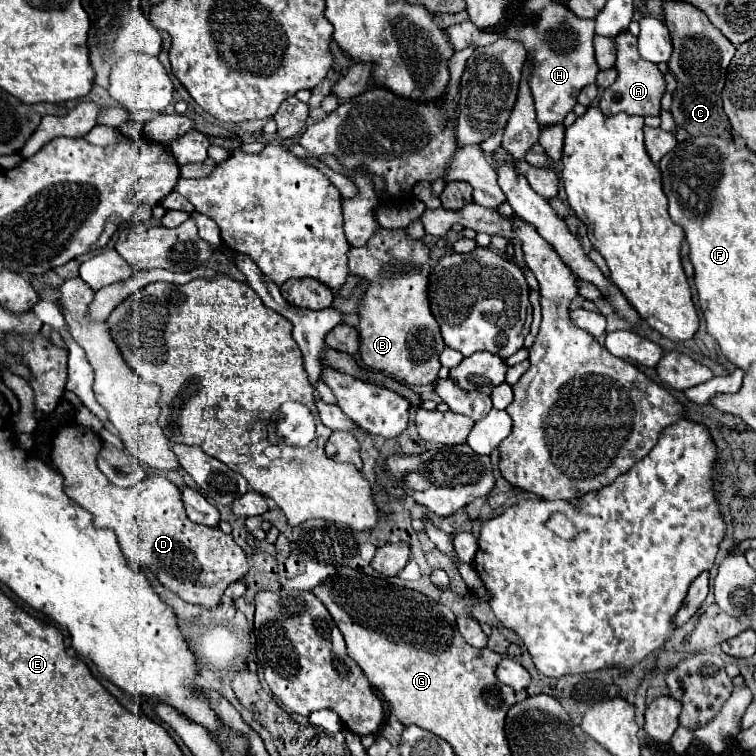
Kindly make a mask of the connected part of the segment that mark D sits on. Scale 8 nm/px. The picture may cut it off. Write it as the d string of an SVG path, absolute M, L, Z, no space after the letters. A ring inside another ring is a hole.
M80 423L64 425L58 431L58 435L52 443L52 463L64 477L64 493L74 503L78 503L80 507L84 507L86 511L90 511L94 515L96 527L112 529L118 537L122 553L130 561L148 567L164 587L168 587L170 591L174 591L188 603L202 605L208 609L216 607L220 603L224 589L232 581L238 581L240 577L244 577L248 573L246 553L234 543L232 535L222 533L218 527L206 527L206 525L198 525L198 523L190 521L182 507L182 501L180 501L180 489L174 483L170 483L166 477L150 475L130 489L128 487L120 489L120 487L112 485L104 477L104 473L96 467L96 457L100 453L100 447L102 447L102 437L96 431L92 431L90 427L84 427Z

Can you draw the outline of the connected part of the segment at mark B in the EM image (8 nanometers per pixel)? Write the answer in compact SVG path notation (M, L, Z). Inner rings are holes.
M380 227L364 247L352 247L348 251L348 269L352 275L368 283L366 293L358 303L358 337L360 337L360 359L364 365L388 373L406 385L430 385L438 377L440 353L446 347L440 335L438 321L430 311L428 301L428 277L432 271L430 247L422 239L410 239L406 229L384 229Z

